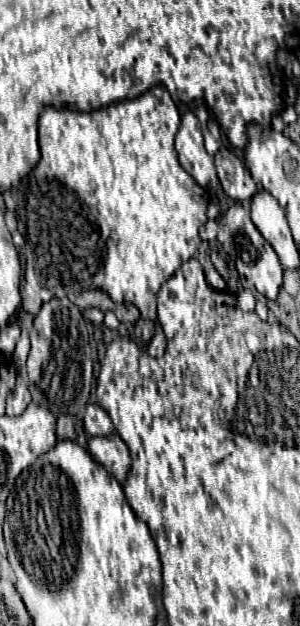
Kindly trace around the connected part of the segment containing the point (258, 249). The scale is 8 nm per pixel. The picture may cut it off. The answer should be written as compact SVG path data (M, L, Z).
M235 204L231 206L225 216L221 218L221 240L223 240L223 248L225 252L231 256L231 260L237 266L237 272L243 274L247 280L251 280L257 288L257 292L261 292L263 296L267 296L269 300L277 300L279 296L279 288L283 286L283 268L279 264L279 258L275 254L275 250L271 248L271 244L259 234L259 230L255 228L255 224L251 222L249 210L243 204Z

